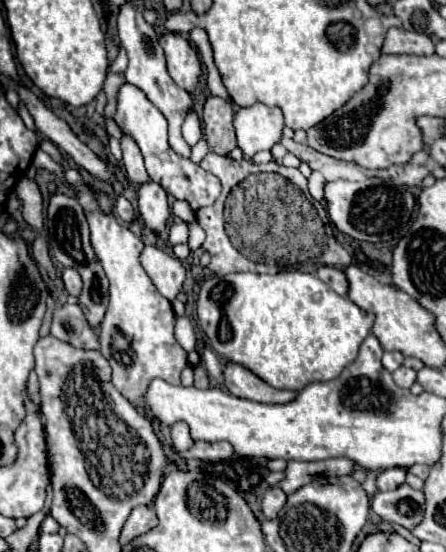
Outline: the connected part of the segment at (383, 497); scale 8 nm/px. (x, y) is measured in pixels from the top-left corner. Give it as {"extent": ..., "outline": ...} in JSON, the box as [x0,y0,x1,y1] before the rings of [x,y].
{"extent":[370,484,424,528],"outline":[[[400,484],[396,490],[376,492],[370,506],[382,520],[410,528],[422,520],[424,494],[406,484]]]}

